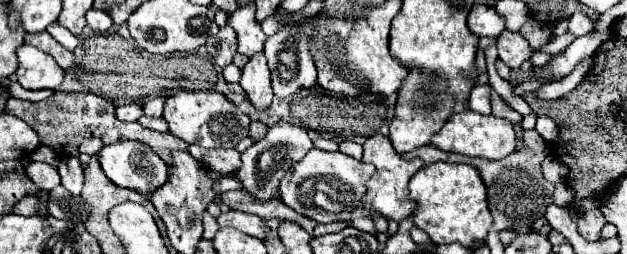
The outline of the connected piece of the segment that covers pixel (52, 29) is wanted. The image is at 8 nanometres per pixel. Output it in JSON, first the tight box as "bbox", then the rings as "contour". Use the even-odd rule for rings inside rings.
{"bbox":[47,21,77,51],"contour":[[[57,21],[53,22],[47,27],[47,32],[57,40],[62,46],[67,48],[68,50],[73,51],[77,45],[77,38],[64,26],[61,26]]]}

